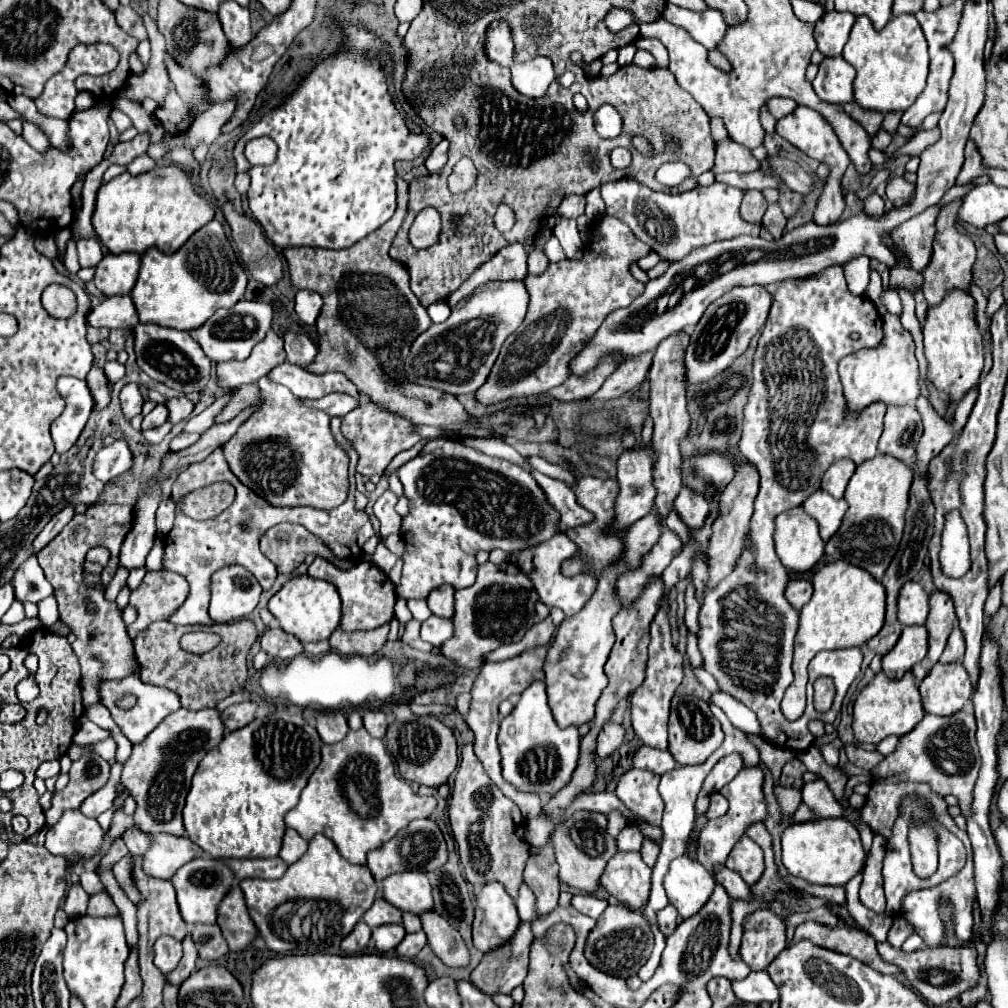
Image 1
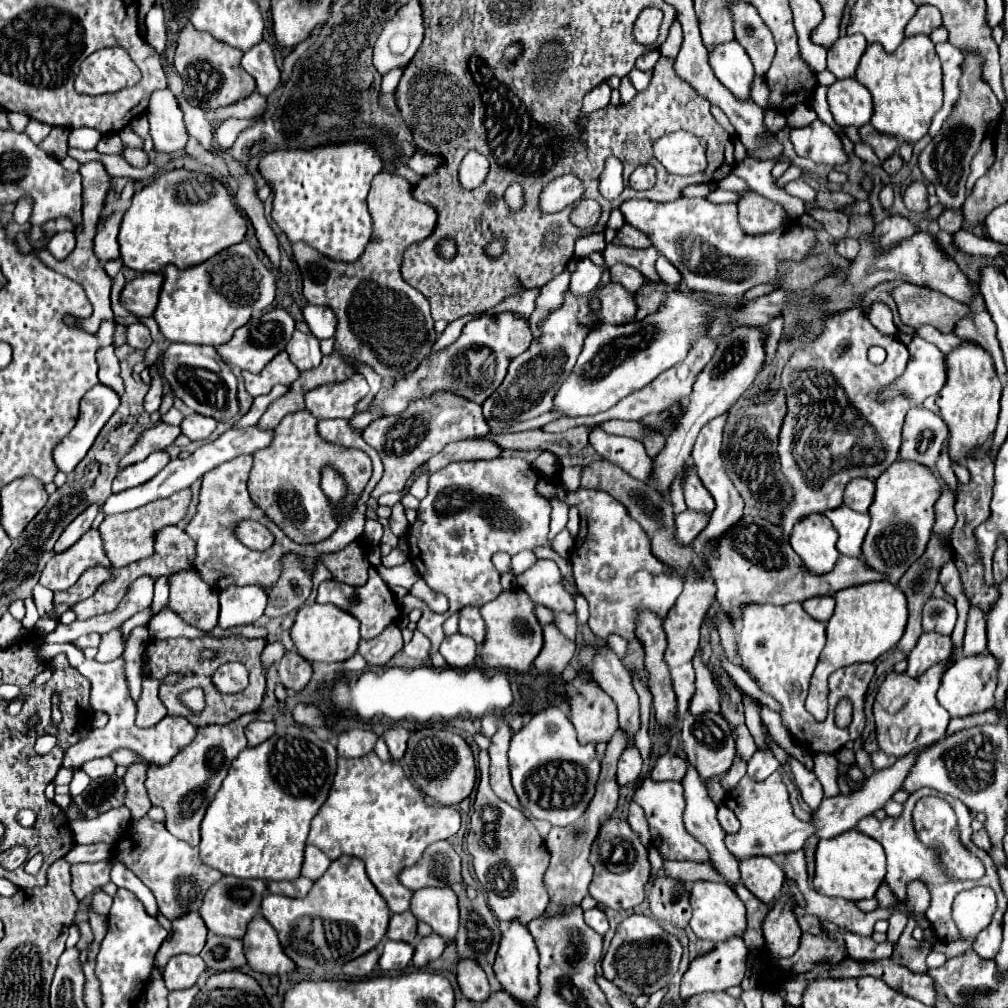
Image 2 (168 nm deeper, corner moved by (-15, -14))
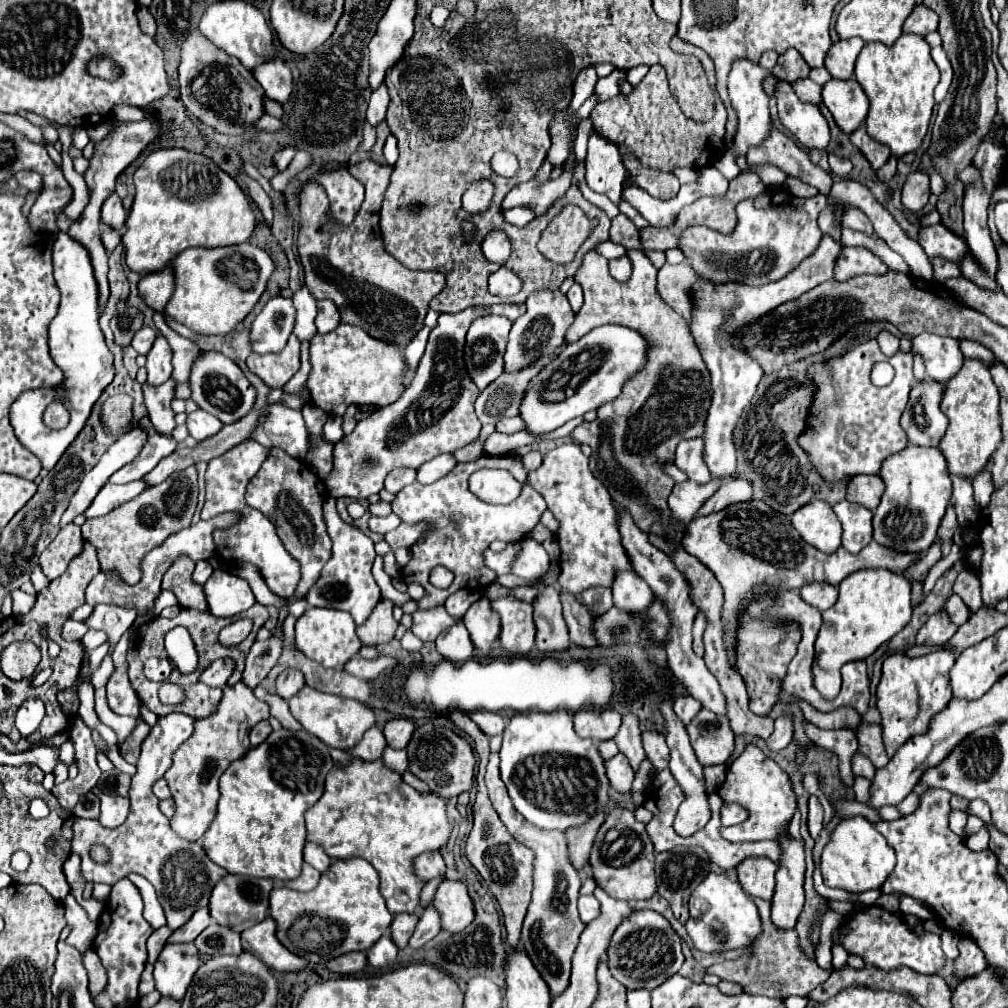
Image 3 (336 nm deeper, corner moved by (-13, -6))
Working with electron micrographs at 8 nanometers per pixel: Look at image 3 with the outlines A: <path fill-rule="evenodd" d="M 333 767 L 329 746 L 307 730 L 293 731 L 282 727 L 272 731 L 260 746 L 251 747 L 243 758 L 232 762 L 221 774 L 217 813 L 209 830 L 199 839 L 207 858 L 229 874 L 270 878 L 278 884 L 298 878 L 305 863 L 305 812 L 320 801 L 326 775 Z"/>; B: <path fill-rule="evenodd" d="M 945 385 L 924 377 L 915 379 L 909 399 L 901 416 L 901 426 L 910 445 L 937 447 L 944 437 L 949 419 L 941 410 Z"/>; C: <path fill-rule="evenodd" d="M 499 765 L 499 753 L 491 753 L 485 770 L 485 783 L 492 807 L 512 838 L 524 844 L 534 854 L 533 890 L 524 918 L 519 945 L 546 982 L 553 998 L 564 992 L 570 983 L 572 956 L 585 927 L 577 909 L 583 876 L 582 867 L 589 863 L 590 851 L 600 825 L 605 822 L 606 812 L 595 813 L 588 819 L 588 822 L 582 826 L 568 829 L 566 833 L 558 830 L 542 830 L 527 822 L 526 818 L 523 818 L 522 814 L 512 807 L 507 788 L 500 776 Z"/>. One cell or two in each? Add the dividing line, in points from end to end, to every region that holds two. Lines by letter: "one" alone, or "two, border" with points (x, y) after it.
A: one
B: one
C: two, border (565, 833), (569, 861), (581, 872)

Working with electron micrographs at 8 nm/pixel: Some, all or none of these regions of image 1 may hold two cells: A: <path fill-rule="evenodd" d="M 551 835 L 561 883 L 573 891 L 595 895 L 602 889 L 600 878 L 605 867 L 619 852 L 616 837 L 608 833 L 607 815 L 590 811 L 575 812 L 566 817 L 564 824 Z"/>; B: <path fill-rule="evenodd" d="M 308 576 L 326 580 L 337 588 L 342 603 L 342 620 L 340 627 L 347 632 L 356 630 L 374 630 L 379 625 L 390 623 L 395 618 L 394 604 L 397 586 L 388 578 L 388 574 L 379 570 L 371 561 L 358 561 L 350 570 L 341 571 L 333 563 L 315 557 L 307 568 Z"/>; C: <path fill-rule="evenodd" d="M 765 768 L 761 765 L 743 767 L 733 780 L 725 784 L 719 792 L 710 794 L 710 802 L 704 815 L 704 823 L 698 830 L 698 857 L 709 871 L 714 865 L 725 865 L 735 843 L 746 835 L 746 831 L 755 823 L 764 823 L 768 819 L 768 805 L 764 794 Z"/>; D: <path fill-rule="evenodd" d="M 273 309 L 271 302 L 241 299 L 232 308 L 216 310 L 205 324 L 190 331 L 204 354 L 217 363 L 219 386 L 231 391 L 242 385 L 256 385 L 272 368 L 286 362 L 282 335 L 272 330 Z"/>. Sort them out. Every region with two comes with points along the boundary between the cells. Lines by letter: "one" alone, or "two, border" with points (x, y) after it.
A: one
B: one
C: two, border (719, 791), (726, 799), (726, 811), (718, 817), (705, 820)
D: two, border (271, 328), (244, 359), (228, 359), (217, 363)

